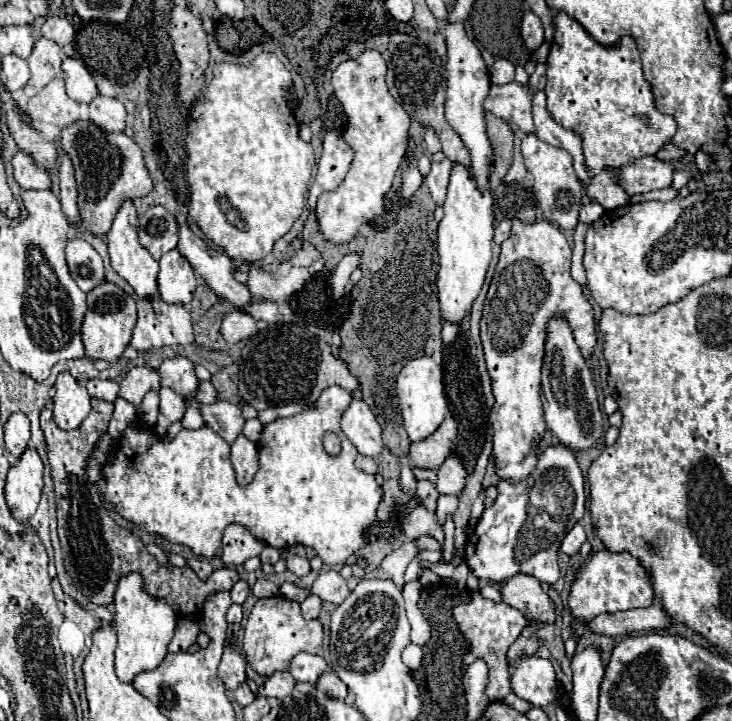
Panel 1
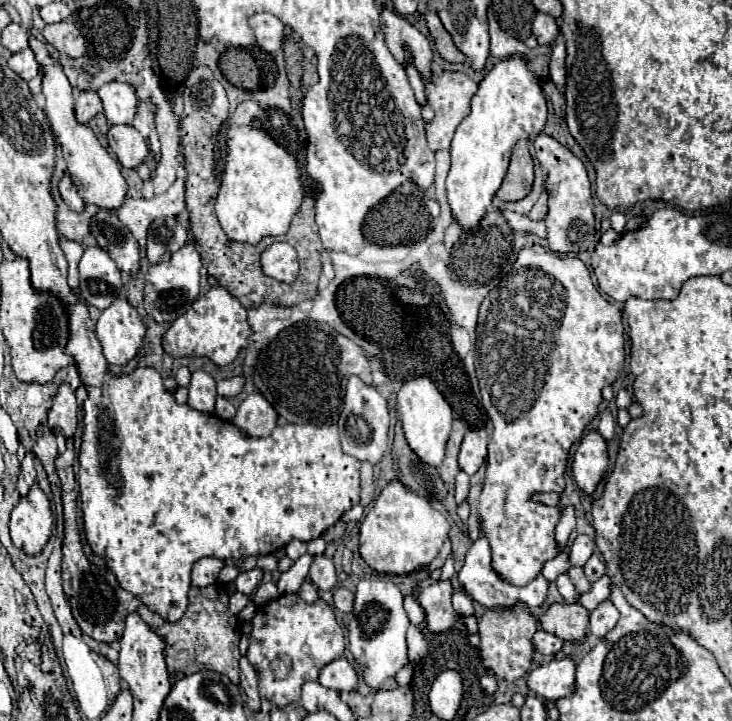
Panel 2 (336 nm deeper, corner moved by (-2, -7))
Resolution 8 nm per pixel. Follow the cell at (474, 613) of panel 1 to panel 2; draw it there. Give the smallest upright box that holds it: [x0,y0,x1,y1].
[452,589,474,615]

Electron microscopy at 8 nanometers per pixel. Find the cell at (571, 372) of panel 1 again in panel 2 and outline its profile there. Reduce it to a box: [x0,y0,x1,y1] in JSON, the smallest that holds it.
[572,431,608,493]

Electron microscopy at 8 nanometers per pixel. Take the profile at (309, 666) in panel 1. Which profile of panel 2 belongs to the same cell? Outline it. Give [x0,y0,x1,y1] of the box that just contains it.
[318,657,358,693]

